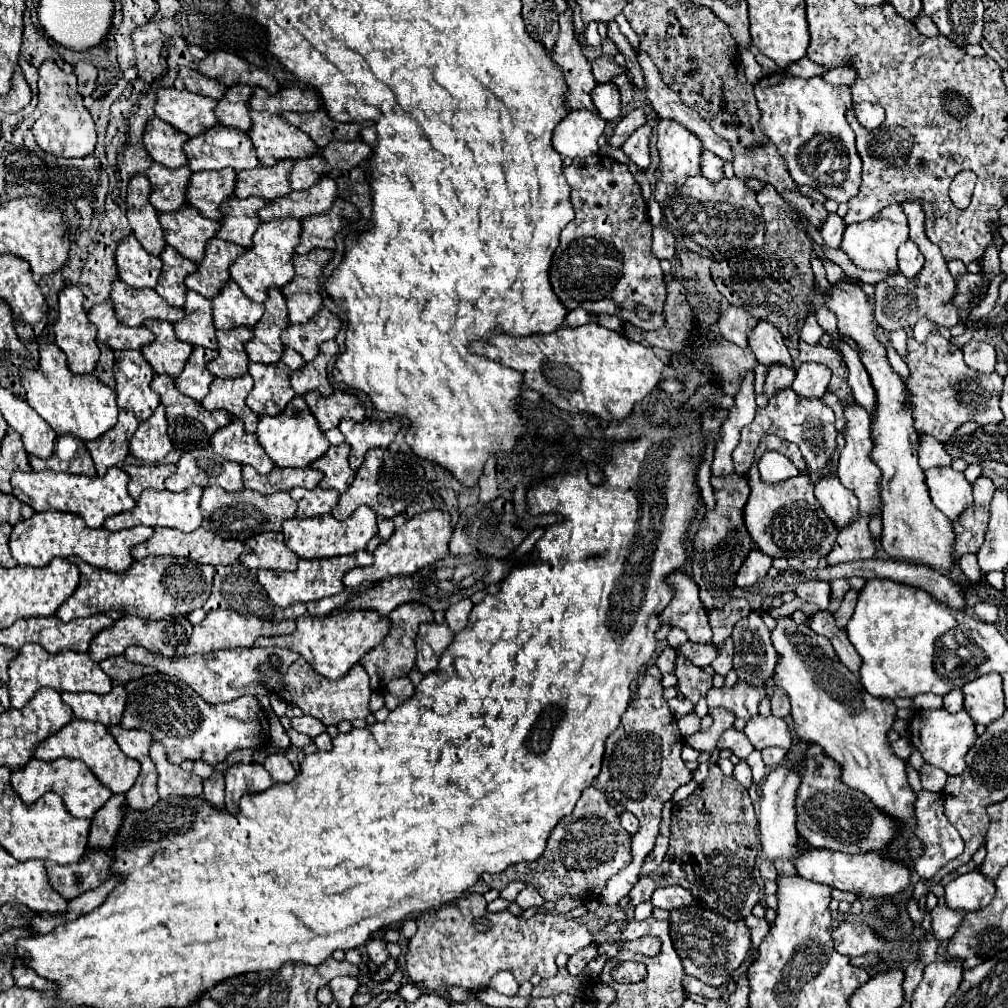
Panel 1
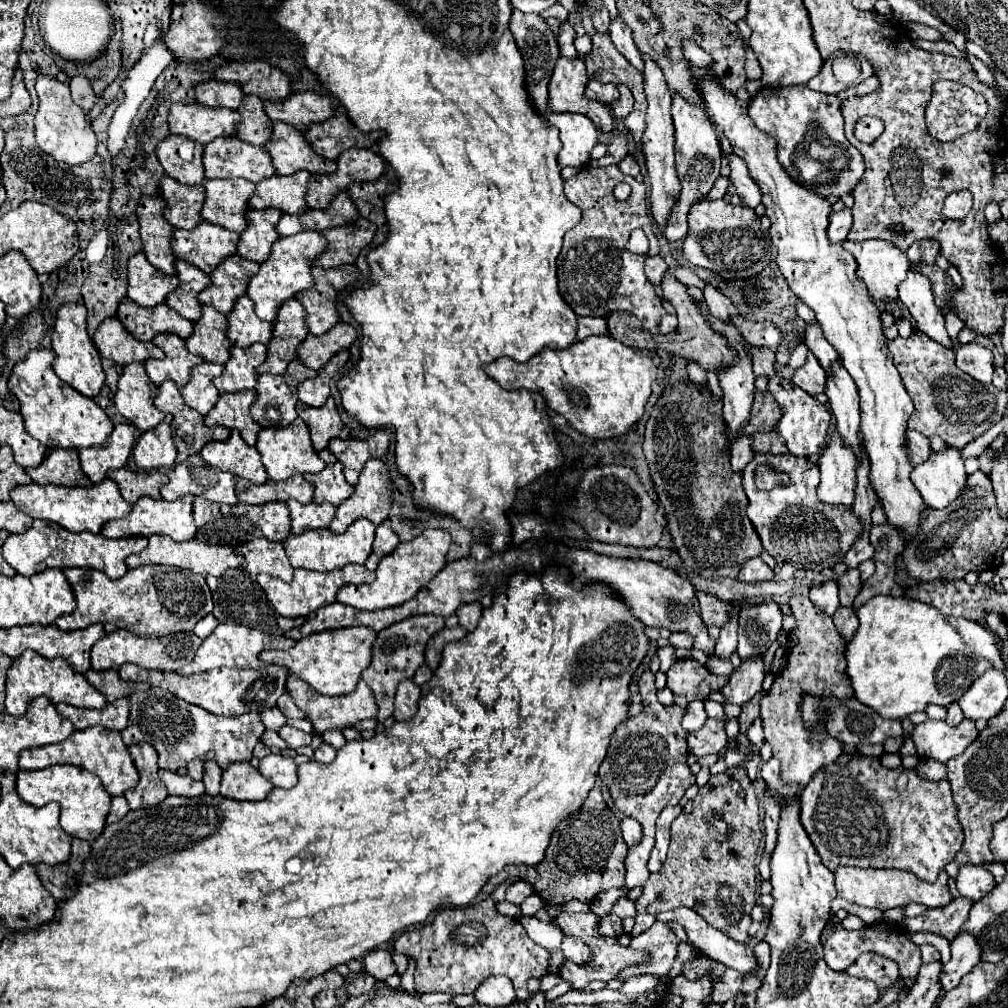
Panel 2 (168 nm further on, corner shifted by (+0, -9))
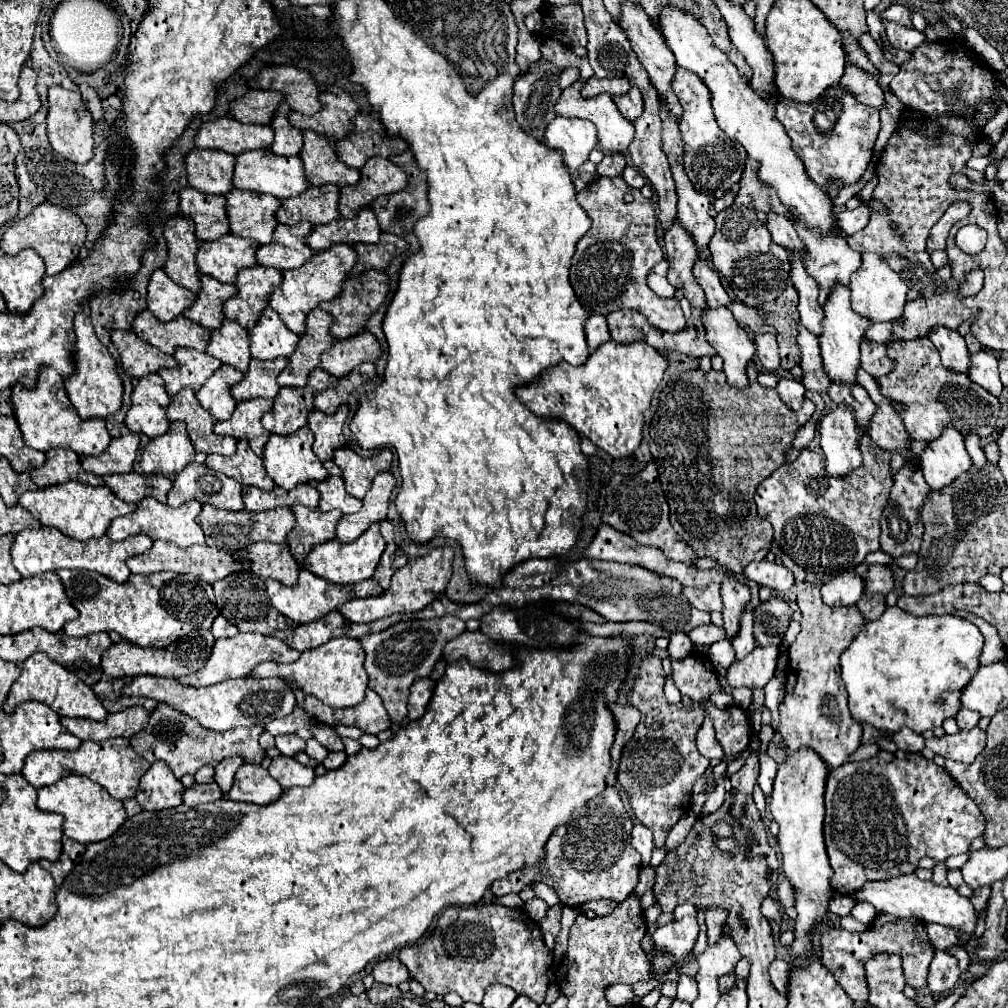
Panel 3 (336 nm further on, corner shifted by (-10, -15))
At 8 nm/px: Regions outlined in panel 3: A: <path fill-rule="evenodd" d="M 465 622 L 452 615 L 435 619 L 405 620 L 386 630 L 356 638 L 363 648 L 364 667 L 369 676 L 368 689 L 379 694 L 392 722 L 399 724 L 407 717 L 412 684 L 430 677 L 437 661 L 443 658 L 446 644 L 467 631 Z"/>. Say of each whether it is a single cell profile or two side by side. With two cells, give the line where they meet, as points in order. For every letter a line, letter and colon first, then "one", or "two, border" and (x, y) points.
A: one

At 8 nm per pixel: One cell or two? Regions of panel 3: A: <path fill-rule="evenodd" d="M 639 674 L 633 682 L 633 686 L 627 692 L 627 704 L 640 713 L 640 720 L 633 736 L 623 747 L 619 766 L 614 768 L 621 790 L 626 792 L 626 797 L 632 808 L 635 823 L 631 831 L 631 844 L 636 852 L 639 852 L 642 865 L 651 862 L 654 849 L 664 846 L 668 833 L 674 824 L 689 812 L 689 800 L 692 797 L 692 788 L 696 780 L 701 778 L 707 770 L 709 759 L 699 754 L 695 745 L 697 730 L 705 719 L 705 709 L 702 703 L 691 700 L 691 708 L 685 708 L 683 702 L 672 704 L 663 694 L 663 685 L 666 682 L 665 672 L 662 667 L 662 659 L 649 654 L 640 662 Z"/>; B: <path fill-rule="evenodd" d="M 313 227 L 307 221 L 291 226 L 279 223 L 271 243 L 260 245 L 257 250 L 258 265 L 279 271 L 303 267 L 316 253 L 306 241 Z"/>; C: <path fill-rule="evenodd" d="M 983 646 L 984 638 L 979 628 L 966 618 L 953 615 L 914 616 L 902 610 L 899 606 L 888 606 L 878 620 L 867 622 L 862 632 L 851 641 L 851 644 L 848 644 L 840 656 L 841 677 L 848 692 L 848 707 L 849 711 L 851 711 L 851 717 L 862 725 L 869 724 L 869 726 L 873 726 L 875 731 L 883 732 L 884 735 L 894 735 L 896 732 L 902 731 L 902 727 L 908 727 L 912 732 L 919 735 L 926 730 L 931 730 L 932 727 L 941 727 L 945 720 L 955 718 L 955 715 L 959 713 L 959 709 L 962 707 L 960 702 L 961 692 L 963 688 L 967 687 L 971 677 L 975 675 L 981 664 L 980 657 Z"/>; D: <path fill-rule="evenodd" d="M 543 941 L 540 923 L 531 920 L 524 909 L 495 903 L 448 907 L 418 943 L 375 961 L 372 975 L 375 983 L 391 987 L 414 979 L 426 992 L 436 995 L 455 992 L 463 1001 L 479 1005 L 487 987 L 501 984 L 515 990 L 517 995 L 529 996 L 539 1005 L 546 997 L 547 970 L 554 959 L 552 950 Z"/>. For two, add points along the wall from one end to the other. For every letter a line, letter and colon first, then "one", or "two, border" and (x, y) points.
A: two, border (635, 822), (642, 823), (650, 831), (655, 848)
B: one
C: one
D: two, border (397, 954), (404, 966), (410, 978)

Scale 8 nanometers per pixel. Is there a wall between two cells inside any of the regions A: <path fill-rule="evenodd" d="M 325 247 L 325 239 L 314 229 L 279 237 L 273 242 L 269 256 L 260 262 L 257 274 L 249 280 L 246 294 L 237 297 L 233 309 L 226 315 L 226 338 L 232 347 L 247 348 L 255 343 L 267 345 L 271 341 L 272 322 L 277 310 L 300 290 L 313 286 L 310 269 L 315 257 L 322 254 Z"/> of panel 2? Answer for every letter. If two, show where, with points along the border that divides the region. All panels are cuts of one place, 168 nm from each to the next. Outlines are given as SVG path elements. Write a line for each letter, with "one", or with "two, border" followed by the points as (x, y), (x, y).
A: two, border (246, 294), (252, 302), (254, 313), (258, 317), (271, 322)

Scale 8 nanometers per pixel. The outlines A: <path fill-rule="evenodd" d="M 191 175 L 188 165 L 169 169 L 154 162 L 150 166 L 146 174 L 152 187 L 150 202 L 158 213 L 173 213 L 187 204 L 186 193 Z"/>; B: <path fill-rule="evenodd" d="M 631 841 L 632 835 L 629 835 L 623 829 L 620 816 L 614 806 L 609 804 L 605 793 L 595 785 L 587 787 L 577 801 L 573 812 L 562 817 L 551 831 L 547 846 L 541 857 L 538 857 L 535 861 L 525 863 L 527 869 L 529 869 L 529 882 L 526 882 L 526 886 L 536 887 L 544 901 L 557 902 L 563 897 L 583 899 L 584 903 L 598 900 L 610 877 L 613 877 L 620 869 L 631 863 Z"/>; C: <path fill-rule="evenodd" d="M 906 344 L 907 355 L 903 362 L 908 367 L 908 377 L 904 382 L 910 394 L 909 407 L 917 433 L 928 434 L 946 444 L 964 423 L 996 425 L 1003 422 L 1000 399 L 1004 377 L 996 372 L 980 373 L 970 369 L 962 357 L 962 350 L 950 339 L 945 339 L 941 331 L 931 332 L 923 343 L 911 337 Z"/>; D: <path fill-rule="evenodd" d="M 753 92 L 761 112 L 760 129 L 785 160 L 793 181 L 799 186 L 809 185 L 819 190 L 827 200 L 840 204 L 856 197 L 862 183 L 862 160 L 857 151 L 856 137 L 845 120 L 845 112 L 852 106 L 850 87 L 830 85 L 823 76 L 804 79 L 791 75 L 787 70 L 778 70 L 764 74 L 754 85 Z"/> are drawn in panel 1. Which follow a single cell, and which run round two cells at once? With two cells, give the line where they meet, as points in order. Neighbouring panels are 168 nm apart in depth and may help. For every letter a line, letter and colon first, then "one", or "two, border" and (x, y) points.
A: one
B: one
C: one
D: one

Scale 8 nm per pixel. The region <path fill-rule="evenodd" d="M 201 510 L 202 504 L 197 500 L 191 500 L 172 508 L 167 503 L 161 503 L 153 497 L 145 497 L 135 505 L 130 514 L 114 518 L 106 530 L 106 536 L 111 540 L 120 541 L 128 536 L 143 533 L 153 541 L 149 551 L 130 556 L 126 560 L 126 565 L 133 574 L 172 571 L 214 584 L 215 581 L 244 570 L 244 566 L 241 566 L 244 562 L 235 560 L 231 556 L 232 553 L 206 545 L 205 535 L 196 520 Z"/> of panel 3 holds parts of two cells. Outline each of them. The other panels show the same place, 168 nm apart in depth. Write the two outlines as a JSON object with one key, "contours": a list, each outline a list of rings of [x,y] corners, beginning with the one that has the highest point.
{"contours":[[[[145,497],[135,505],[130,514],[114,518],[106,530],[106,536],[111,538],[111,540],[120,541],[128,538],[128,536],[143,533],[151,541],[164,540],[180,548],[187,548],[194,544],[206,545],[205,535],[196,520],[201,510],[202,504],[197,502],[197,500],[191,500],[181,504],[179,507],[172,508],[167,503],[161,503],[153,497]]],[[[158,540],[153,541],[149,551],[130,556],[126,560],[126,565],[133,574],[152,574],[155,572],[172,571],[180,575],[190,575],[195,579],[207,581],[208,584],[214,584],[215,581],[244,570],[244,566],[241,566],[244,565],[244,562],[235,560],[231,555],[232,553],[209,545],[194,544],[187,548],[180,548],[171,542]]]]}

